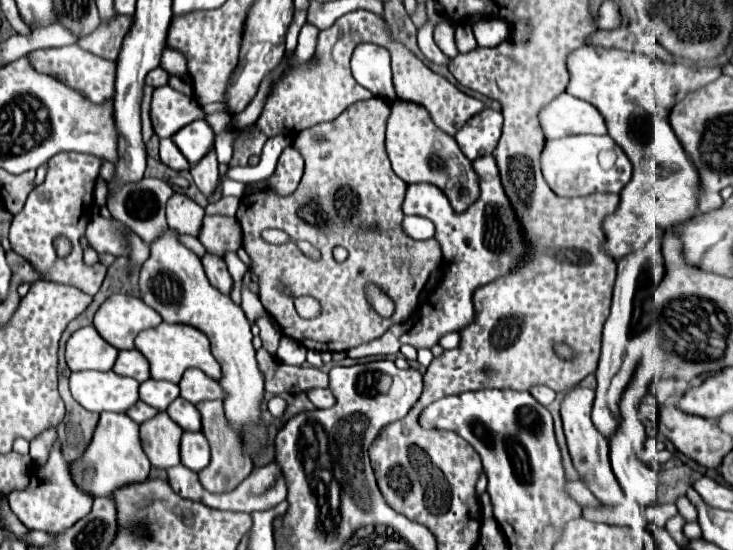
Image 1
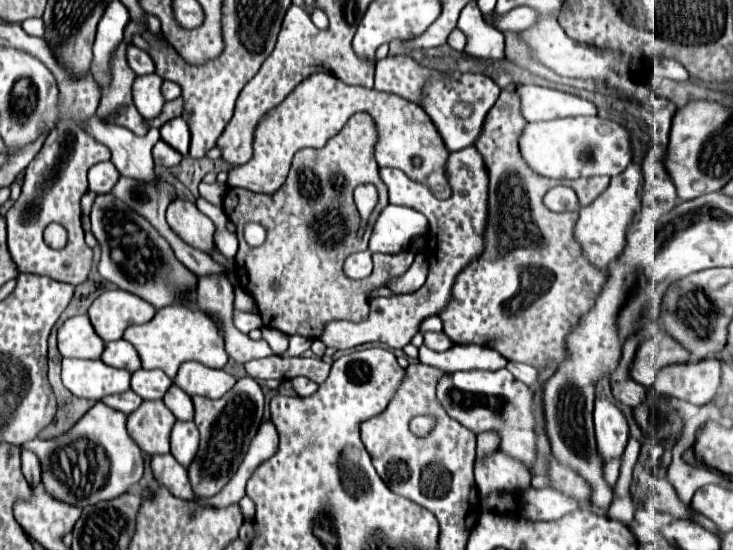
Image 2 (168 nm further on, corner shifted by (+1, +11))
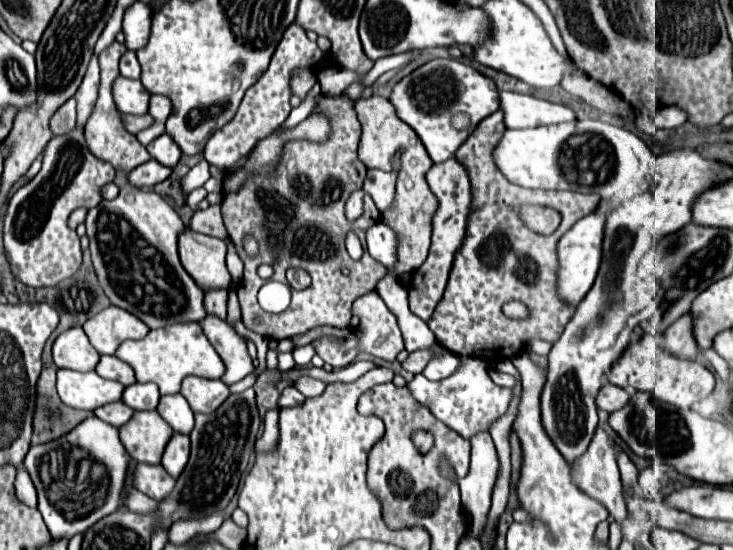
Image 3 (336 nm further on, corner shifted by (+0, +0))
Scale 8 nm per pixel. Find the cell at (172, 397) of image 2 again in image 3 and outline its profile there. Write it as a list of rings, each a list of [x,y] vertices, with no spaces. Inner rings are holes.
[[[182,394],[162,396],[158,404],[158,414],[168,422],[168,426],[178,434],[190,434],[194,428],[194,414]]]

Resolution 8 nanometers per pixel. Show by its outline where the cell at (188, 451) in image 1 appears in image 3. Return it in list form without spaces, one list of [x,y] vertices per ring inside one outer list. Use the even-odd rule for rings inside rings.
[[[172,434],[162,456],[162,466],[166,468],[166,472],[170,472],[170,476],[178,478],[188,462],[188,454],[190,454],[190,438],[182,434]]]

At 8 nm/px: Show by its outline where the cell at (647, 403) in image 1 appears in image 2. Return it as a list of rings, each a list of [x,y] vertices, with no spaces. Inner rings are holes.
[[[627,379],[619,385],[615,385],[615,389],[613,389],[615,399],[629,405],[629,407],[637,407],[641,403],[641,399],[645,399],[645,393],[647,393],[647,387],[639,385],[633,379]]]

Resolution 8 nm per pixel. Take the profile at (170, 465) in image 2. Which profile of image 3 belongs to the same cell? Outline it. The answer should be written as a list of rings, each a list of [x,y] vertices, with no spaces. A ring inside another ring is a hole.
[[[136,464],[134,470],[134,488],[144,492],[146,496],[154,498],[154,500],[164,500],[172,488],[174,488],[176,480],[160,466],[150,466],[150,464]]]

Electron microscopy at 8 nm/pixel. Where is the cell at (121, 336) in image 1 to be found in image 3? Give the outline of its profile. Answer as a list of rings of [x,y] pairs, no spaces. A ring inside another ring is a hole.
[[[118,306],[104,308],[86,320],[82,328],[98,354],[114,354],[124,340],[140,340],[150,330],[142,320]]]

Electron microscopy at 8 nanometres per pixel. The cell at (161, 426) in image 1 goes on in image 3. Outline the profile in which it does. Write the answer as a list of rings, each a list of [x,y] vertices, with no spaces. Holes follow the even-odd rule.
[[[156,410],[136,412],[124,426],[120,426],[120,440],[130,458],[146,464],[160,464],[172,434],[174,432],[170,432],[170,426],[162,422]]]

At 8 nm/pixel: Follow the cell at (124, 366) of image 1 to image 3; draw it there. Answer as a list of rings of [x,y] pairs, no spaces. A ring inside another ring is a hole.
[[[102,356],[96,366],[96,372],[98,372],[98,376],[102,376],[106,380],[116,380],[124,386],[130,386],[136,382],[134,370],[116,356]]]

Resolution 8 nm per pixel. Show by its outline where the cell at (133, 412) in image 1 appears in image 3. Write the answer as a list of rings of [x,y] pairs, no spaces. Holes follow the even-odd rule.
[[[112,402],[112,404],[104,404],[100,408],[94,410],[94,416],[98,416],[100,420],[120,428],[122,424],[126,424],[130,418],[132,418],[134,410],[128,408],[124,402]]]

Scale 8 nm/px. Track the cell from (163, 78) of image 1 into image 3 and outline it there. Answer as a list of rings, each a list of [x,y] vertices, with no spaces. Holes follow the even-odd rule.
[[[126,52],[120,60],[120,74],[124,78],[134,78],[138,80],[140,78],[140,64],[138,64],[138,58],[134,52]]]

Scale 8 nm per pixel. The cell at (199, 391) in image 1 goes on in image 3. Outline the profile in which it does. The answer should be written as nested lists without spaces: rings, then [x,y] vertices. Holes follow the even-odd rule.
[[[188,376],[186,380],[182,380],[180,394],[188,400],[194,412],[212,414],[230,396],[230,390],[222,380]]]

